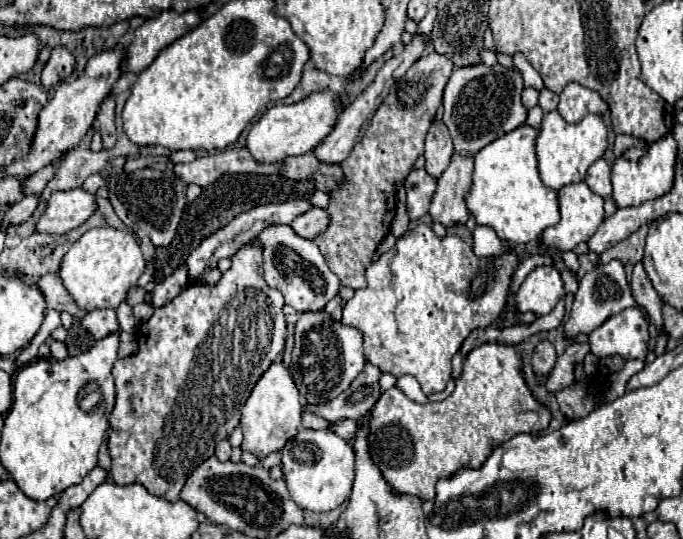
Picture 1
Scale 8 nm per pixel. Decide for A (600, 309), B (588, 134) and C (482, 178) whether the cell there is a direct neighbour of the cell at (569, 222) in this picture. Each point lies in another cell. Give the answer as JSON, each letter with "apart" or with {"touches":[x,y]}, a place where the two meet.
{"A":"apart","B":{"touches":[568,183]},"C":{"touches":[559,216]}}

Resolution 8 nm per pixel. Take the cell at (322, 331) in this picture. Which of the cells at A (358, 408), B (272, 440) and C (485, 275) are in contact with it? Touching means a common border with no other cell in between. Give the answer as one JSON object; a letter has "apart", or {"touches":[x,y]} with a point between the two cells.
{"A":{"touches":[340,393]},"B":{"touches":[296,385]},"C":{"touches":[361,337]}}

